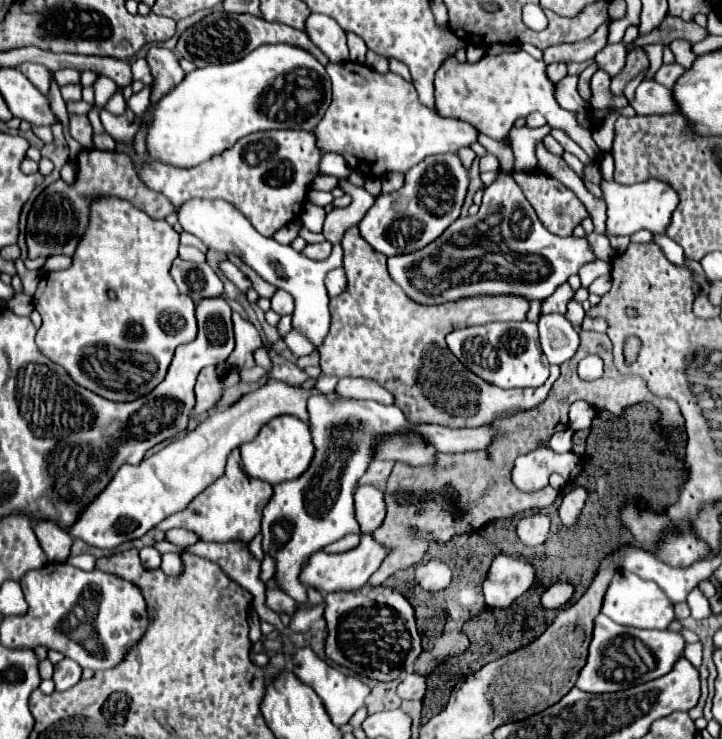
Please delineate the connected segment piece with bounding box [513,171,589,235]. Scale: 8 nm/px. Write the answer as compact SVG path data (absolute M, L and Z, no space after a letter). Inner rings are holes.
M513 171L513 179L517 179L517 185L521 187L525 199L533 205L539 221L545 225L547 231L555 235L573 235L573 229L583 219L589 217L587 209L577 199L577 195L571 189L567 189L561 181L557 181L555 177L549 177L543 171Z

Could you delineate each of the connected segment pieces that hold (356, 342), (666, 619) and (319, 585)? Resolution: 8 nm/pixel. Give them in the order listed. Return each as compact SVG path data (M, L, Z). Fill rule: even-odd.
M357 225L349 227L343 235L343 241L341 241L341 247L343 247L343 269L347 273L347 289L339 295L339 297L333 297L331 303L329 303L329 311L331 311L331 327L329 327L329 335L325 335L321 347L317 349L319 355L321 355L321 369L323 369L323 375L333 375L333 377L363 377L363 379L373 379L377 383L381 383L381 387L385 387L393 397L395 397L395 405L403 411L403 415L409 419L409 423L439 423L439 425L447 425L447 427L477 427L477 425L483 425L483 423L491 423L499 417L507 417L507 415L515 415L517 411L527 411L531 407L537 407L541 405L541 401L547 399L547 393L551 389L551 381L547 379L541 387L535 387L535 389L499 389L495 385L489 385L487 381L481 381L475 373L467 371L455 355L451 355L451 351L447 351L447 343L445 343L445 335L451 333L453 329L461 329L461 327L471 327L471 325L485 325L485 323L491 323L491 321L523 321L525 319L525 313L527 313L527 303L525 299L517 299L517 297L509 297L509 295L503 295L503 297L469 297L469 299L461 299L461 301L455 301L455 303L445 303L445 305L437 305L437 307L425 307L425 305L417 305L413 303L411 299L407 299L407 295L401 291L401 287L397 287L397 283L393 283L393 279L389 277L387 273L387 257L381 255L379 251L373 251L373 247L369 247L369 243L365 243L365 239L361 239L359 235L359 229Z
M617 571L609 583L609 589L603 599L601 609L609 619L619 625L637 627L637 629L667 629L667 625L675 619L673 605L665 597L665 593L653 581L645 581L629 571Z
M363 535L361 543L347 553L339 553L339 555L329 555L329 553L313 553L309 557L309 561L305 563L299 579L305 587L313 587L321 593L333 593L333 591L357 591L361 589L367 579L377 571L377 567L381 565L383 557L387 555L387 549L383 545L379 545L377 541L371 539L371 535Z

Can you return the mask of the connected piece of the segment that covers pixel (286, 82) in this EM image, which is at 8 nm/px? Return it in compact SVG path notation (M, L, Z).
M277 43L277 45L261 45L257 51L251 51L247 57L225 63L225 65L209 65L203 69L195 69L185 75L185 79L173 87L165 97L161 97L147 111L151 113L151 121L147 125L147 155L161 163L169 163L173 167L195 167L203 161L209 161L213 155L233 147L241 137L267 131L267 129L303 129L313 131L321 121L323 113L331 103L331 81L323 69L323 65L307 51Z

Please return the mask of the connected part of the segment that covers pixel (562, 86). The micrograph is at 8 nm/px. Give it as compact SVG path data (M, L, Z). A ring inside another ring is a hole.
M563 77L561 81L555 83L553 87L553 93L559 101L559 105L565 109L565 111L573 111L573 113L579 113L579 111L587 111L589 105L587 101L583 101L577 93L577 77Z

